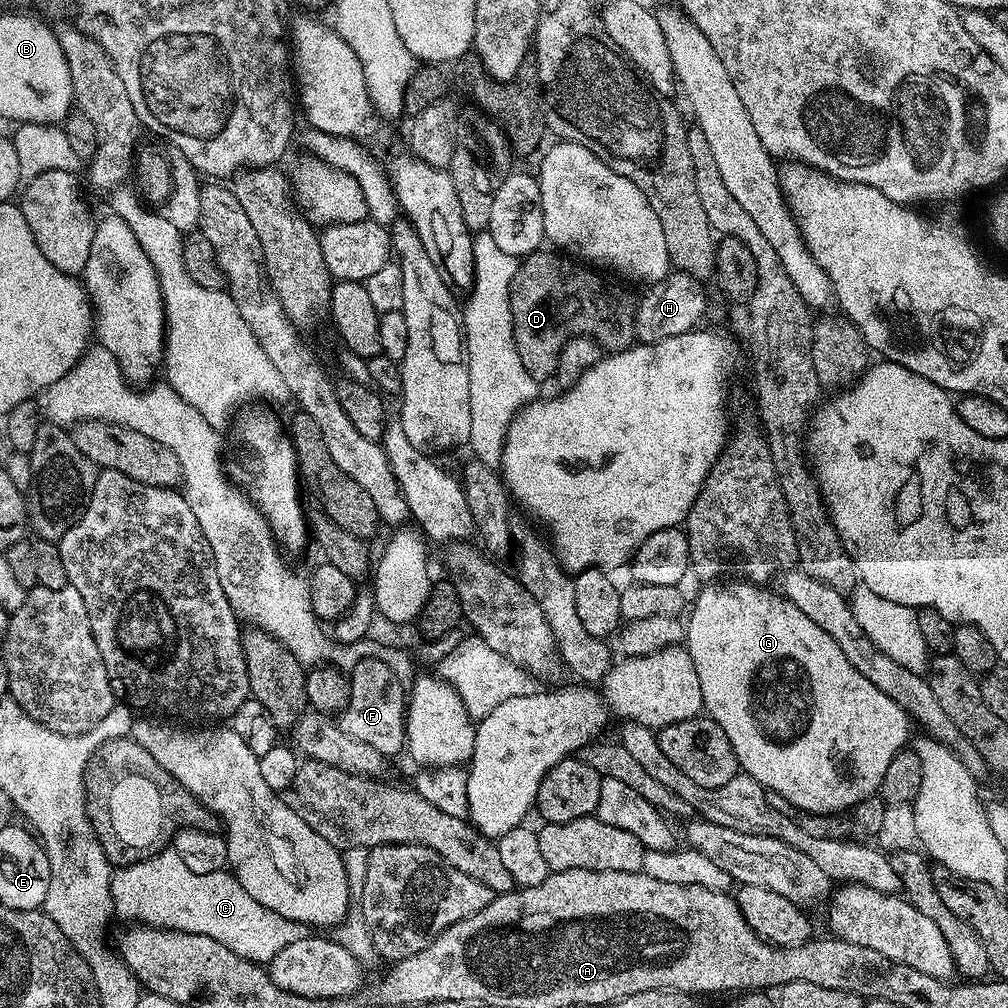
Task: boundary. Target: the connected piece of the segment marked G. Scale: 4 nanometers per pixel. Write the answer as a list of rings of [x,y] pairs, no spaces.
[[[708,582],[696,596],[696,601],[691,601],[690,611],[686,616],[686,647],[690,658],[694,662],[694,670],[698,670],[698,682],[702,685],[702,698],[704,699],[704,712],[711,716],[718,726],[730,738],[730,746],[734,746],[734,754],[740,763],[740,772],[756,779],[758,783],[773,797],[785,800],[785,805],[793,804],[804,812],[813,812],[816,816],[828,816],[831,812],[847,813],[858,802],[877,795],[880,791],[882,774],[886,774],[886,766],[909,743],[910,733],[914,728],[913,721],[894,698],[886,698],[874,682],[862,678],[854,666],[850,666],[846,654],[838,650],[838,642],[826,634],[826,630],[820,629],[794,602],[790,602],[779,591],[771,592],[771,587],[750,584],[747,582]]]

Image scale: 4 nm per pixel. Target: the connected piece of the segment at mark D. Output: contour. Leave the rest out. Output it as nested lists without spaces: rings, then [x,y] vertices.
[[[544,251],[531,252],[520,260],[510,286],[510,310],[514,326],[514,342],[518,346],[518,358],[522,358],[522,366],[526,366],[526,374],[530,374],[538,382],[544,382],[547,376],[548,379],[555,377],[558,358],[562,354],[565,342],[572,336],[594,334],[596,343],[609,353],[631,348],[636,340],[638,303],[635,295],[632,297],[624,288],[611,288],[602,277],[595,276],[600,274],[589,270],[583,263],[567,255],[557,254],[555,251],[552,251],[553,253]]]

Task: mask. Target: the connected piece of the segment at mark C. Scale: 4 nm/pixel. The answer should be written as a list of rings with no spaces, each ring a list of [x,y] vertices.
[[[175,850],[159,852],[149,860],[120,866],[112,874],[112,906],[124,922],[135,922],[149,928],[172,928],[176,932],[206,934],[214,942],[222,942],[226,950],[234,950],[254,964],[267,966],[287,946],[289,921],[266,910],[236,881],[231,871],[194,874],[186,870],[186,862]]]

